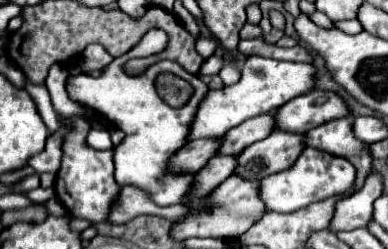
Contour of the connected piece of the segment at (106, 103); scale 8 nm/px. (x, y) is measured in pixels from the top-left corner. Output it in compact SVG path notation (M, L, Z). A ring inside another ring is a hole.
M159 28L149 30L143 40L131 48L127 54L115 58L101 76L89 76L89 74L77 74L67 80L67 92L69 98L73 98L79 104L87 104L101 116L105 116L115 128L121 128L125 132L125 138L119 146L113 148L113 160L115 160L115 180L119 186L139 186L139 190L147 190L149 198L159 206L171 206L185 200L187 190L191 188L193 174L181 174L171 176L165 172L169 156L179 150L185 144L185 138L189 134L189 126L195 118L197 106L203 100L207 86L201 82L199 76L187 74L177 62L159 60L153 66L149 66L143 74L131 76L125 72L125 64L133 58L145 58L163 51L167 46L167 34ZM161 72L173 72L175 76L187 80L193 86L193 94L189 102L181 108L171 108L161 100L161 96L155 90L155 78Z

